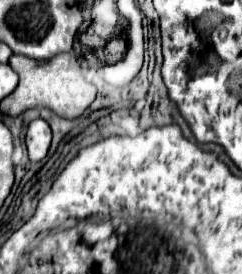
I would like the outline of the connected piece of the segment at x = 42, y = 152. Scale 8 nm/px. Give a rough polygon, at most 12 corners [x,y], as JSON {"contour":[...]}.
{"contour":[[37,118],[27,130],[29,160],[39,162],[51,146],[51,128]]}

